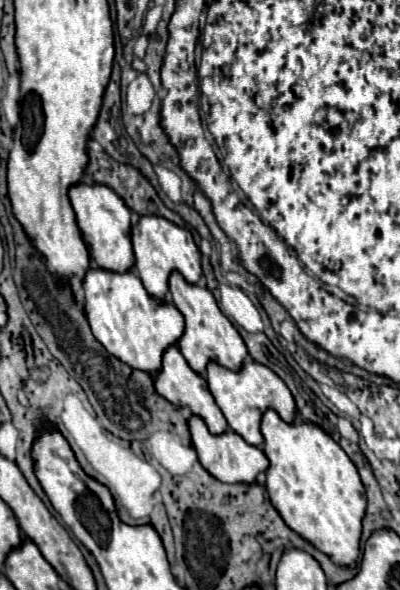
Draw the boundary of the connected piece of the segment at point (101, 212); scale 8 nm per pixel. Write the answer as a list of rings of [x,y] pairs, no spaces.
[[[77,184],[69,190],[71,206],[77,216],[79,230],[83,240],[91,252],[91,260],[97,268],[105,268],[109,272],[127,272],[135,264],[133,248],[131,248],[131,210],[125,202],[107,186],[87,186]]]

